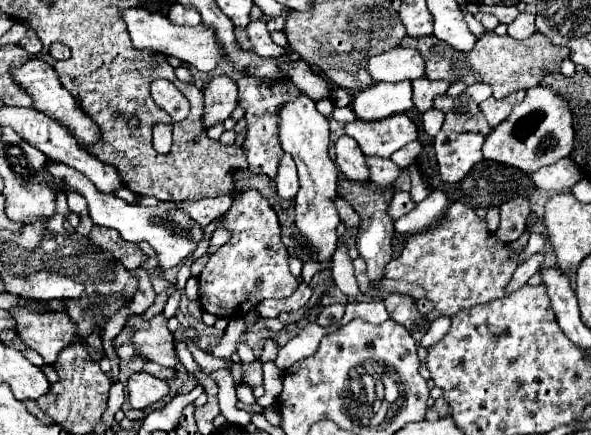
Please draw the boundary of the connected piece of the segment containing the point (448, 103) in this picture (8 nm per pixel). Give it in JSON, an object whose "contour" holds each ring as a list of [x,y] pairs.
{"contour":[[[439,96],[435,98],[435,108],[445,114],[443,130],[453,130],[453,132],[479,132],[483,136],[491,134],[491,126],[483,118],[479,106],[471,102],[469,98],[455,96]]]}

